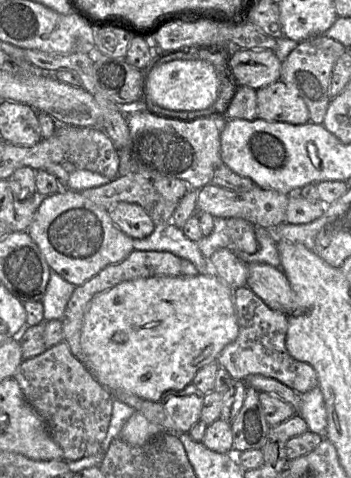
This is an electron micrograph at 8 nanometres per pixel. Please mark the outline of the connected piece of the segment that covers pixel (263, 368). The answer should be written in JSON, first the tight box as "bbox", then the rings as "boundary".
{"bbox":[217,286,317,394],"boundary":[[[246,286],[233,290],[233,302],[238,336],[219,353],[217,357],[219,367],[225,368],[236,380],[245,380],[252,374],[274,378],[299,394],[317,387],[317,373],[313,367],[306,362],[295,360],[286,349],[287,315],[269,308]]]}

